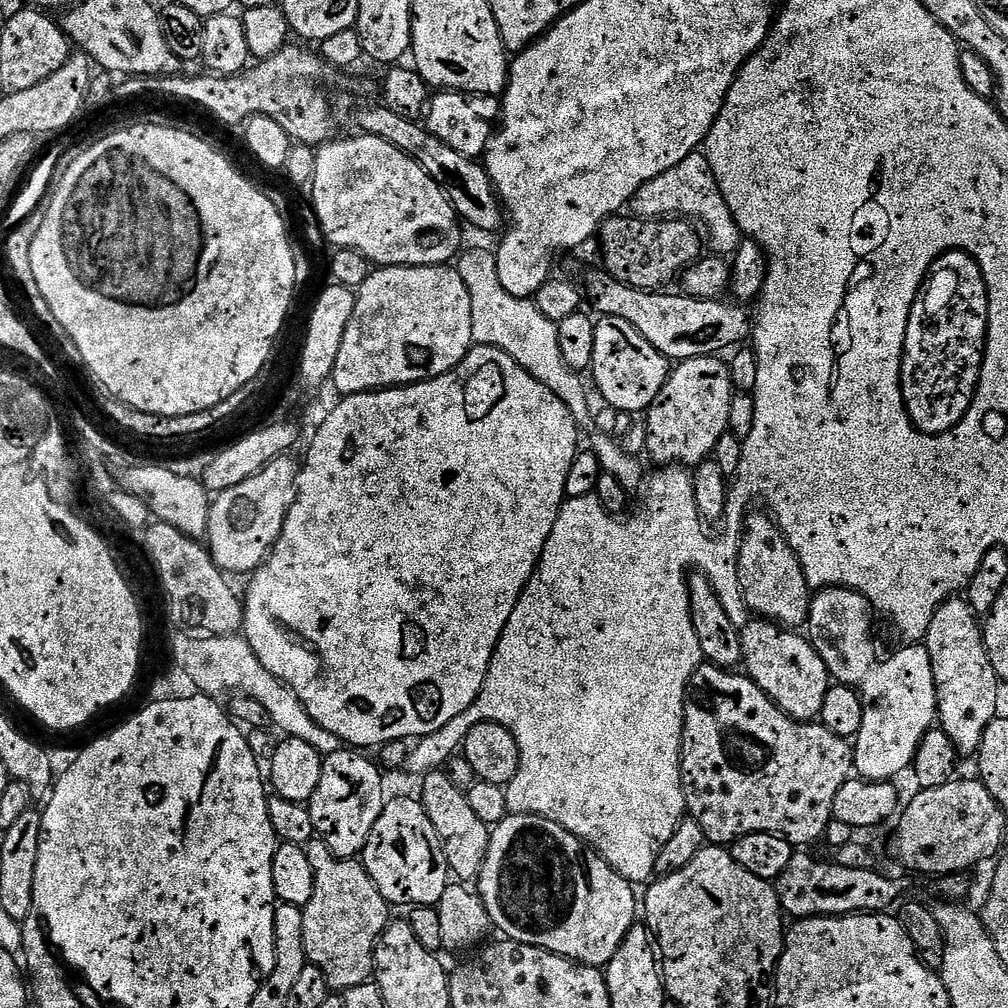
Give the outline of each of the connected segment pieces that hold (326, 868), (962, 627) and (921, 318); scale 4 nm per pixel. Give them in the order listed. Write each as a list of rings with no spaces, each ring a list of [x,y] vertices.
[[[319,838],[308,843],[306,851],[314,870],[314,894],[310,894],[310,902],[303,908],[302,942],[305,944],[307,963],[316,964],[318,970],[322,970],[329,989],[343,990],[363,984],[373,975],[376,943],[390,923],[390,905],[382,898],[378,886],[374,886],[359,859],[344,860],[336,856]]]
[[[953,598],[946,601],[934,614],[930,622],[930,630],[926,637],[928,644],[927,659],[934,670],[934,686],[936,687],[936,711],[939,727],[951,738],[961,757],[975,757],[980,751],[982,734],[991,720],[997,719],[996,707],[1000,704],[1000,688],[1002,682],[996,677],[994,666],[990,666],[990,658],[984,645],[984,629],[981,617],[968,605],[967,599]]]
[[[947,252],[944,256],[939,256],[932,264],[932,271],[924,279],[924,284],[920,287],[920,293],[916,296],[916,301],[910,314],[910,322],[906,330],[906,342],[904,343],[904,361],[900,367],[900,385],[903,388],[904,405],[907,407],[908,416],[922,433],[938,435],[954,427],[967,413],[976,393],[980,378],[980,368],[983,366],[984,347],[987,342],[988,326],[988,294],[987,284],[983,280],[982,270],[974,256],[969,256],[967,252]]]

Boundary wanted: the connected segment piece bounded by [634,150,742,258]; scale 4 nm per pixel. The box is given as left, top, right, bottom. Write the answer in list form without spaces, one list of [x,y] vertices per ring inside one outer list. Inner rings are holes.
[[[703,151],[691,152],[678,166],[666,170],[666,174],[658,174],[658,178],[646,182],[646,186],[636,191],[634,208],[644,218],[672,218],[679,214],[701,225],[704,223],[708,227],[707,243],[708,240],[712,243],[711,251],[715,255],[728,258],[740,248],[740,227],[734,222],[734,214],[730,214],[730,206],[726,206],[726,198],[722,198],[722,190],[718,190],[714,170],[710,170],[710,162]]]

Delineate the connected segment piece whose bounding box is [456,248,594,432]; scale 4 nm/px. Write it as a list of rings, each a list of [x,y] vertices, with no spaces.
[[[465,249],[457,259],[456,269],[470,293],[473,341],[500,349],[514,358],[532,377],[566,402],[578,428],[586,432],[592,429],[594,418],[588,390],[583,382],[585,379],[566,366],[559,349],[557,323],[548,320],[533,299],[518,299],[503,289],[498,281],[497,258],[491,249]]]

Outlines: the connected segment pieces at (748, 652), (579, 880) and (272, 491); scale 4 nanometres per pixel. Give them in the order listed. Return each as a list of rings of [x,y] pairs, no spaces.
[[[763,618],[749,619],[743,625],[742,664],[752,681],[767,694],[776,705],[794,720],[812,722],[820,715],[826,694],[830,687],[830,677],[826,662],[818,654],[807,635],[799,636],[799,631],[781,626]]]
[[[509,814],[491,829],[486,862],[478,877],[478,891],[492,919],[492,928],[500,931],[497,933],[592,968],[611,965],[616,951],[633,931],[636,916],[638,920],[637,889],[618,875],[591,846],[570,834],[570,830],[541,816]]]
[[[285,454],[274,458],[258,474],[238,482],[230,490],[219,493],[212,500],[206,547],[221,572],[251,574],[272,553],[282,534],[290,506],[296,501],[296,480],[300,477],[300,464]]]

